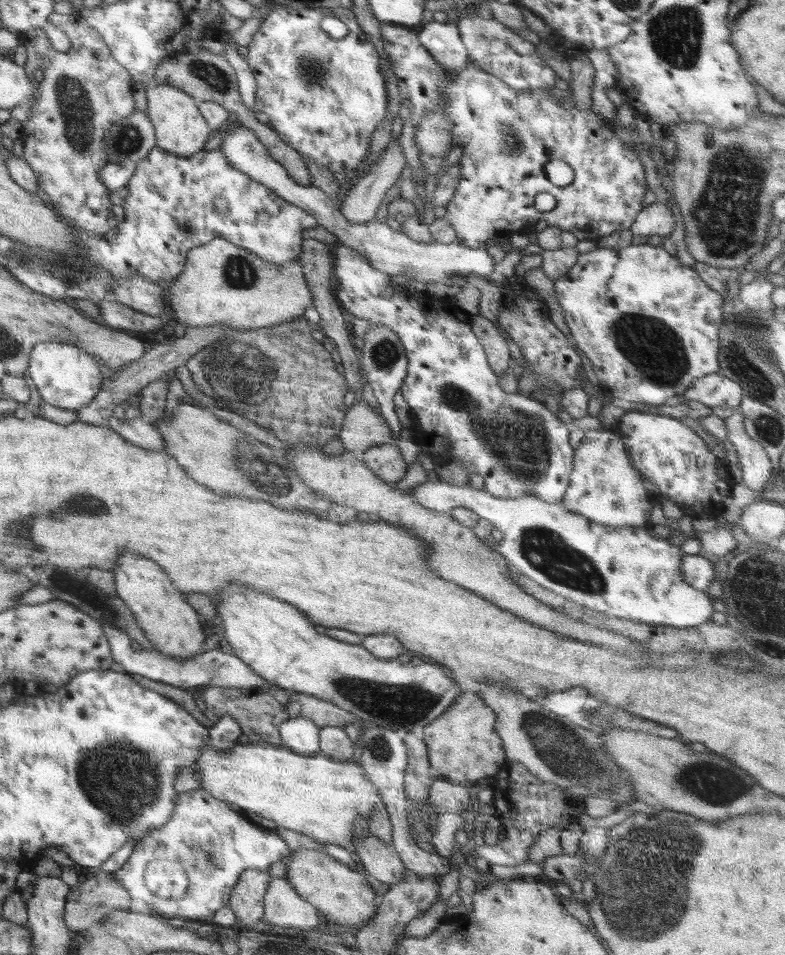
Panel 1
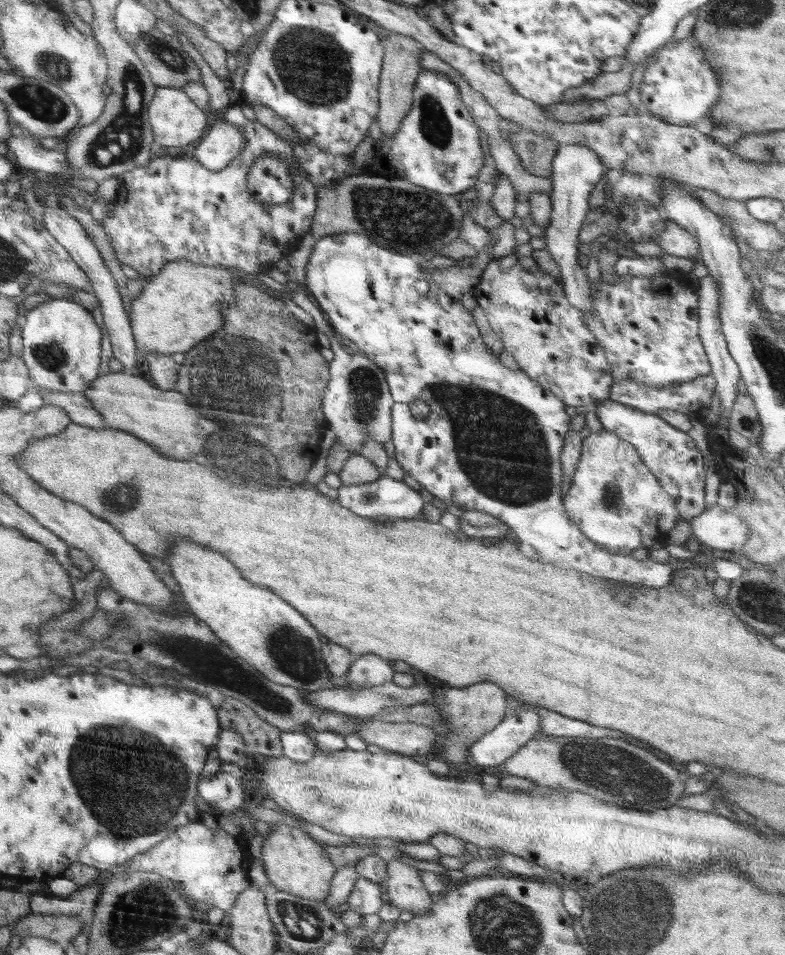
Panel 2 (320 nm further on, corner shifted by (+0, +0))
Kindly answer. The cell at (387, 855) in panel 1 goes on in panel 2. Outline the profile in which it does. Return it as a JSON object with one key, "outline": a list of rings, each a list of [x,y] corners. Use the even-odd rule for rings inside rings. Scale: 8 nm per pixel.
{"outline":[[[396,861],[387,863],[386,895],[400,911],[408,911],[412,915],[428,913],[432,906],[431,894],[421,882],[420,872],[413,867]]]}

